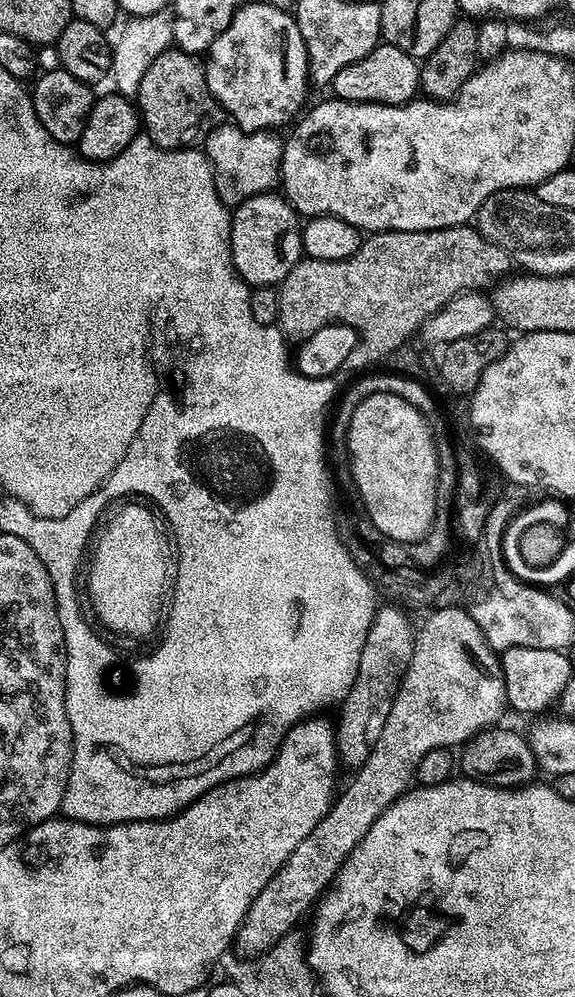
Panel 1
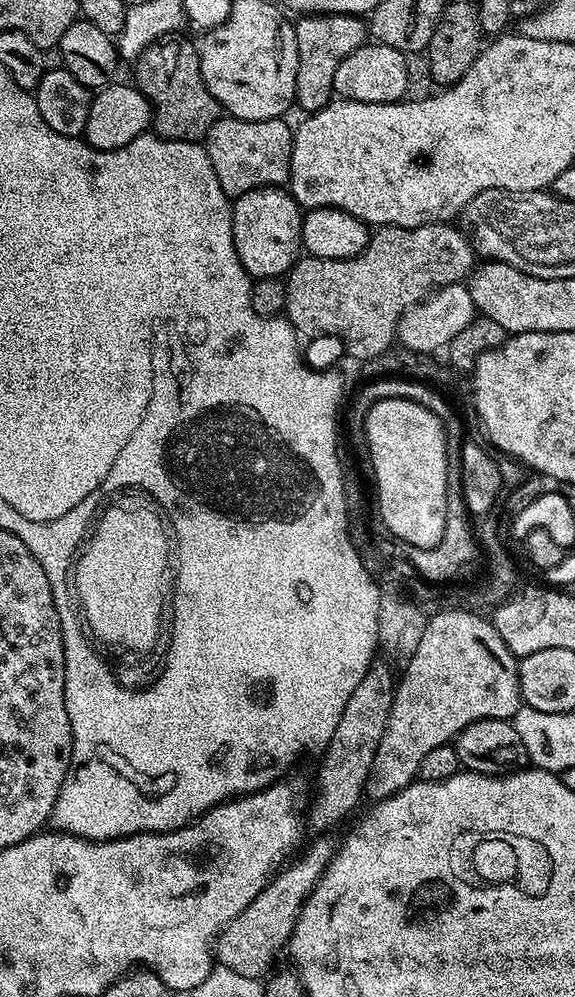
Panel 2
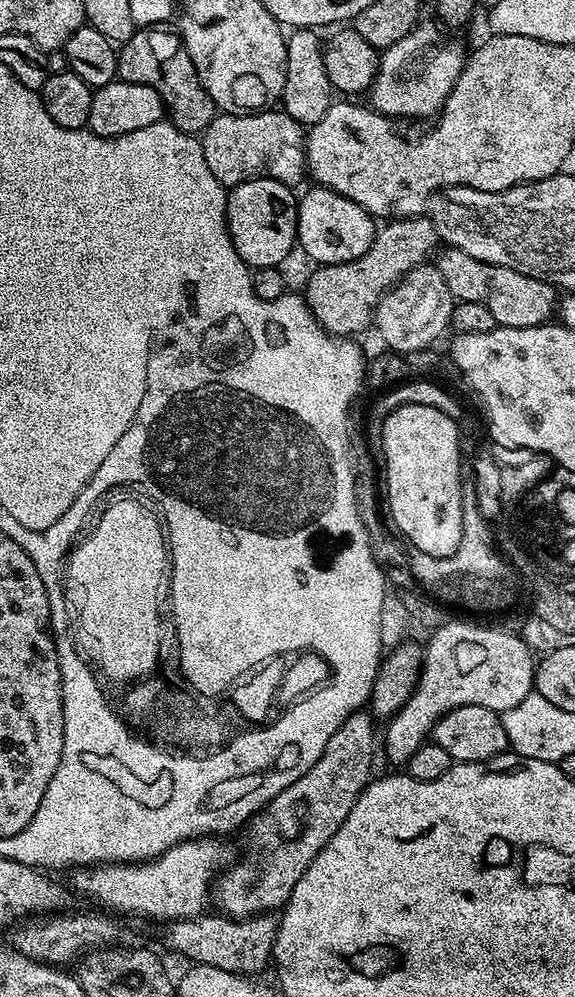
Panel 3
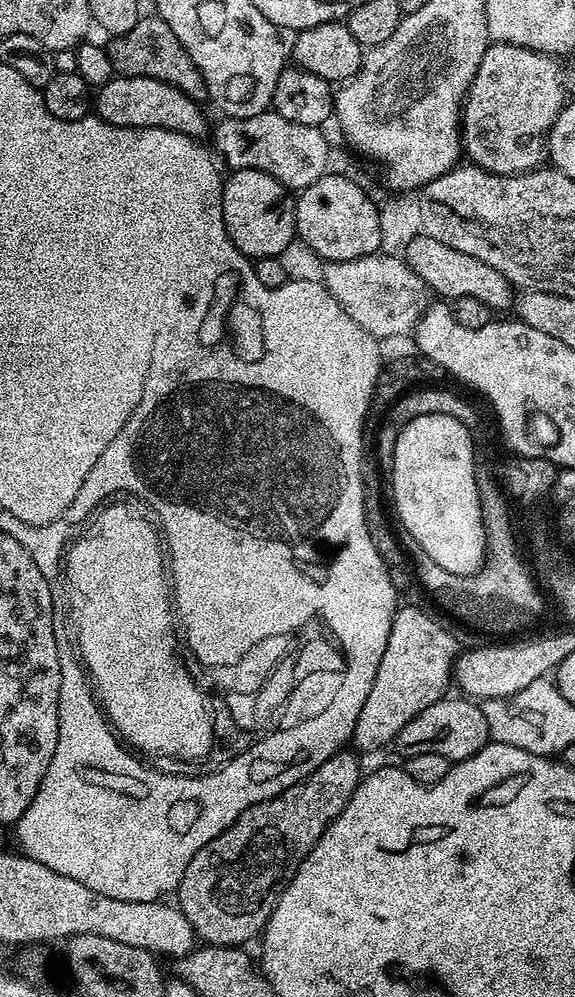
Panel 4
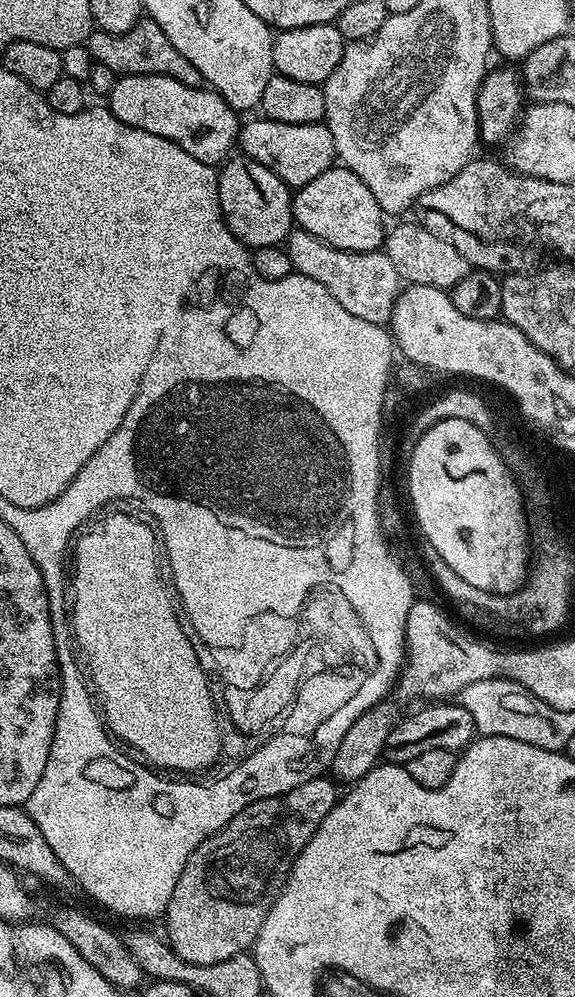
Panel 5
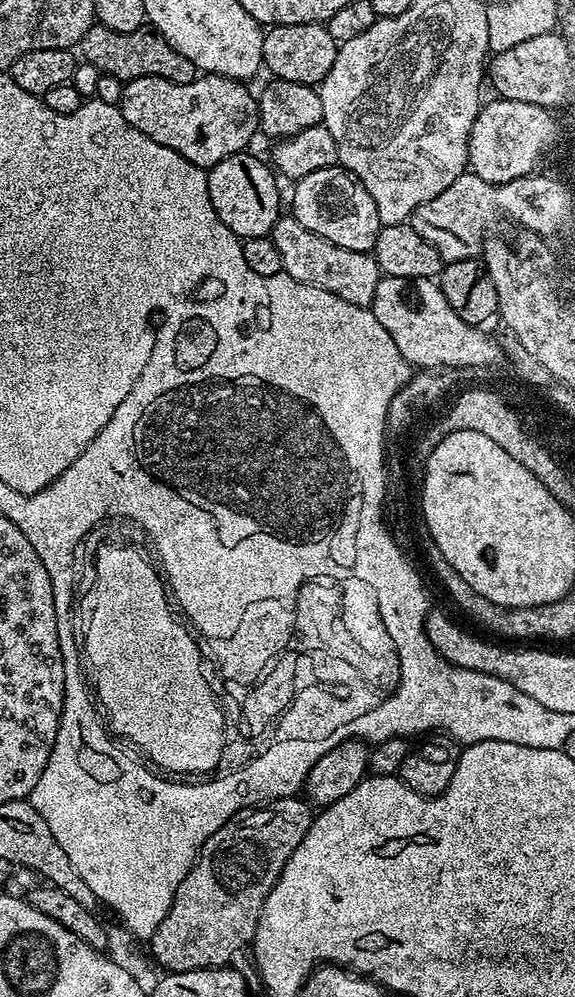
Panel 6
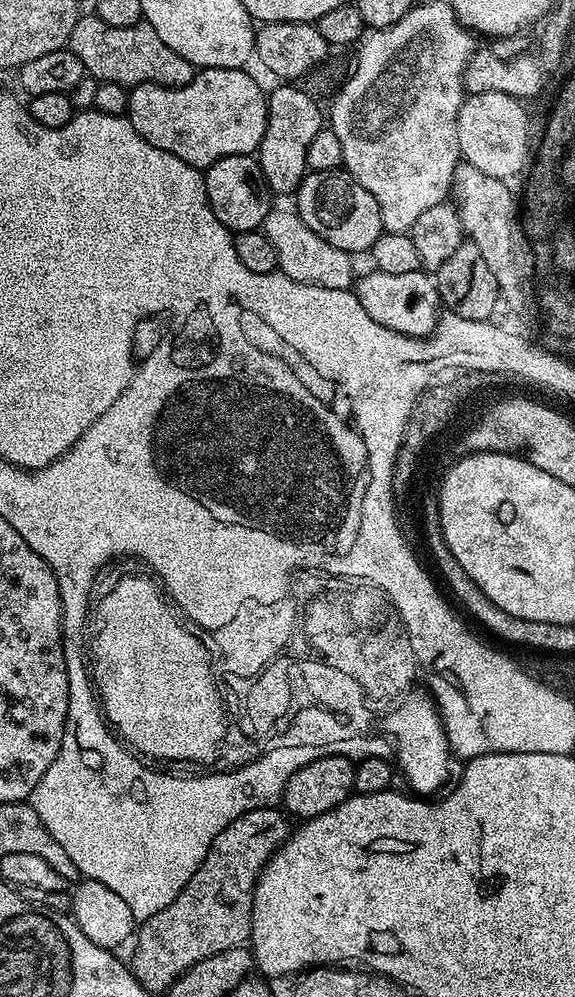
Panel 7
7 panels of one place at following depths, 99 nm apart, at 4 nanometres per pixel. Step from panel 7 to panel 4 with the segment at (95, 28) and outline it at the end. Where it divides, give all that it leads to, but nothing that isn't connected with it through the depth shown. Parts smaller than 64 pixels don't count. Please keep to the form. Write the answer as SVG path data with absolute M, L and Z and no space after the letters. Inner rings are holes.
M141 15L140 21L130 30L121 36L111 37L107 41L108 57L112 63L112 71L118 76L145 76L154 78L158 82L166 82L182 94L186 94L192 100L204 102L208 100L208 87L190 54L174 38L174 30L166 26L166 22L160 19L159 15Z

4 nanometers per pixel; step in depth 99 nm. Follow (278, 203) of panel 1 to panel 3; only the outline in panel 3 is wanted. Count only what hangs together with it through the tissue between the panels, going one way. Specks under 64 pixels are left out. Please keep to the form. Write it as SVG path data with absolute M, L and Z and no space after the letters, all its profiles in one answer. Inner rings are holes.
M257 178L237 184L227 193L225 218L234 250L252 270L280 268L283 260L297 247L296 206L298 196L289 185L277 180Z

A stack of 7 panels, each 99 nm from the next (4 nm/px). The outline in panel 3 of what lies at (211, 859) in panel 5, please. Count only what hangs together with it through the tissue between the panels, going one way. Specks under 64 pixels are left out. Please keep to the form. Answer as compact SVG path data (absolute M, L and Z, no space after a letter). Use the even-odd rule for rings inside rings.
M367 711L355 712L338 726L334 738L326 742L326 750L322 758L298 782L286 786L282 794L274 797L265 804L251 820L247 821L248 833L244 836L244 853L239 853L238 859L232 862L217 875L210 893L213 905L217 904L221 913L232 918L247 918L261 914L272 914L283 909L287 904L294 886L298 886L298 878L306 874L310 862L318 858L318 854L334 838L338 826L346 822L346 814L354 810L354 802L364 793L364 787L373 779L372 755L378 752L378 728L374 725L373 717Z

